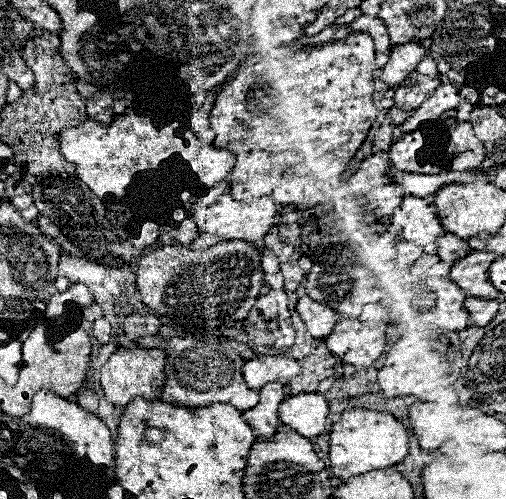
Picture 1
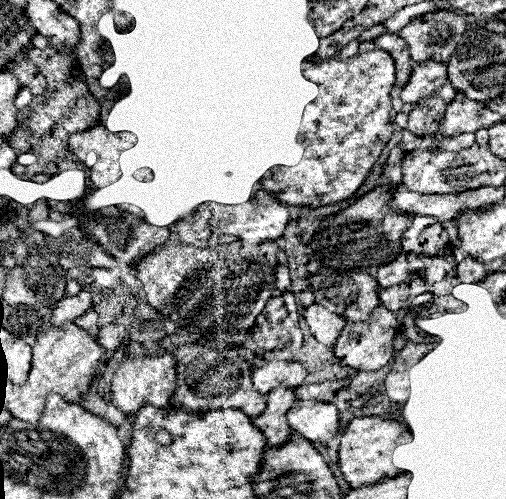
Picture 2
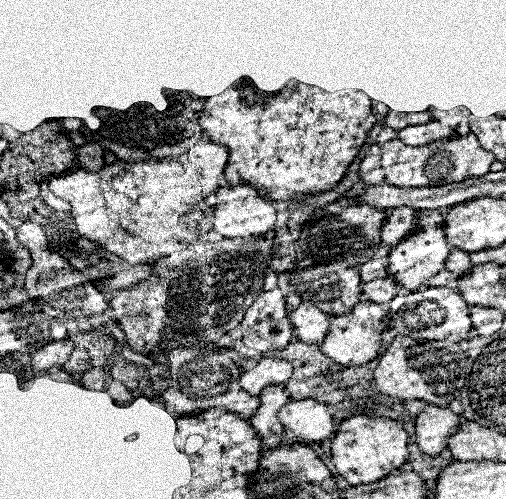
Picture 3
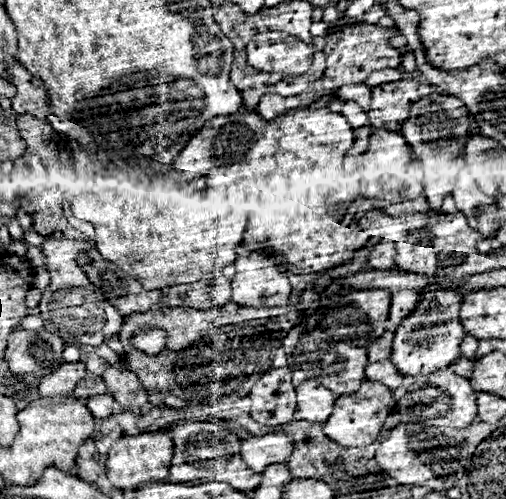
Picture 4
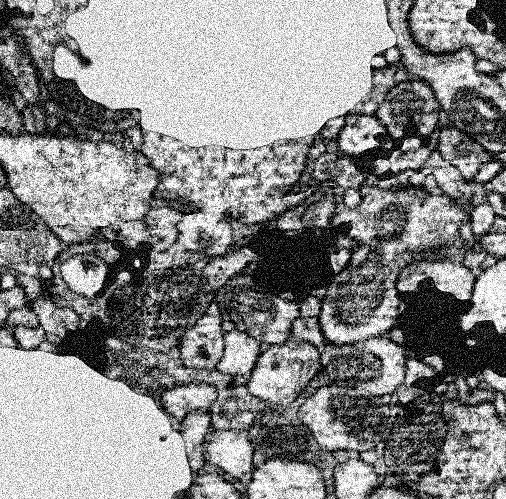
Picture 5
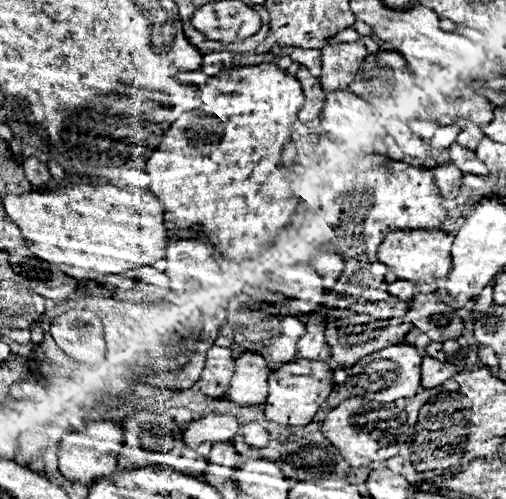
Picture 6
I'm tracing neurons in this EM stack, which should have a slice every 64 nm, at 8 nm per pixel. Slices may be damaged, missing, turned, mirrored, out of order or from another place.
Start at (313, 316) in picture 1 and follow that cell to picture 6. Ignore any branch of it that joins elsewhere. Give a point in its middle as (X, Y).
(250, 385)

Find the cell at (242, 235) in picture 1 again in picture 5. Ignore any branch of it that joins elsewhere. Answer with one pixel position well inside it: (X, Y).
(202, 229)

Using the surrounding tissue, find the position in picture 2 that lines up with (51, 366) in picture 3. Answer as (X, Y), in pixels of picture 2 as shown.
(64, 324)

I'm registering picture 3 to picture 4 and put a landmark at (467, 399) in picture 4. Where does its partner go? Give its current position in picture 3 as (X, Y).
(460, 311)

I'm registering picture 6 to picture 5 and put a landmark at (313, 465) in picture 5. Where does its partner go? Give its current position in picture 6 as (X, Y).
(344, 480)

